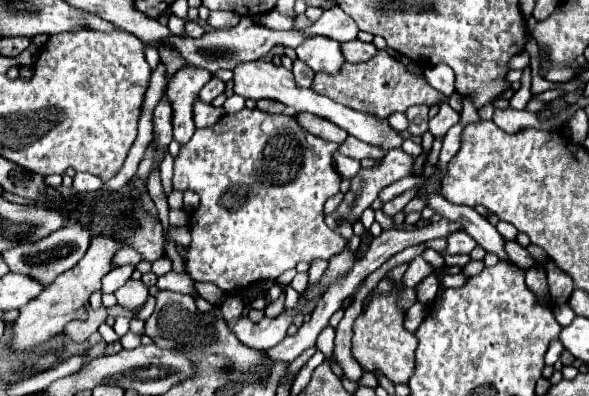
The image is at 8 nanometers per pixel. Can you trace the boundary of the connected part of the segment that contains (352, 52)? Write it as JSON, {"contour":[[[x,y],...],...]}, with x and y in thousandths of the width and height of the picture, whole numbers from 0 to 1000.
{"contour":[[[608,98],[581,109],[581,139],[591,159],[615,159],[638,139],[638,119],[632,109],[615,109]]]}

